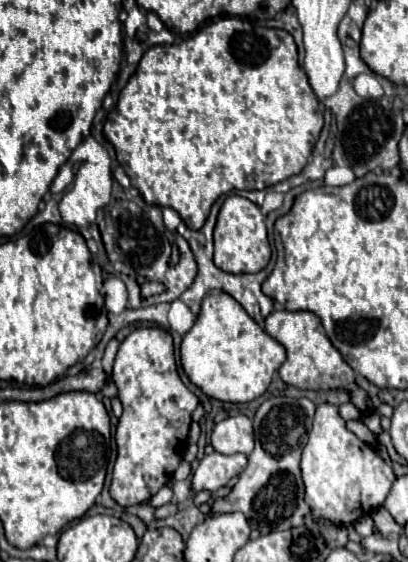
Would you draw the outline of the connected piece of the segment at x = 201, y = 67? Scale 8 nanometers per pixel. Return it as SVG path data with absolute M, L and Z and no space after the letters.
M219 17L219 19L203 25L189 39L185 39L177 45L155 45L155 47L151 47L143 55L143 59L139 61L137 73L129 79L127 87L121 91L117 107L107 115L103 133L105 133L107 141L113 143L119 163L123 163L123 167L131 179L131 185L135 189L139 189L143 199L151 205L173 207L181 215L181 219L187 223L187 227L197 231L207 221L209 209L219 195L229 193L233 189L247 189L247 191L259 189L259 191L263 191L263 189L267 189L279 181L285 181L285 179L301 173L301 169L307 165L307 161L313 153L313 147L319 139L321 127L323 127L323 113L319 111L319 101L317 101L317 97L315 97L315 93L307 81L305 71L299 67L297 47L295 47L293 37L283 29L255 27L255 25L241 21L237 17Z

